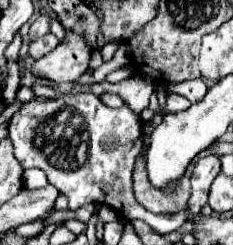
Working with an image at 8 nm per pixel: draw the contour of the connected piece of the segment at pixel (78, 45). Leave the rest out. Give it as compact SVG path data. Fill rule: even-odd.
M67 31L65 41L49 55L37 59L31 67L33 75L53 83L67 83L79 79L89 67L91 47L73 31Z

